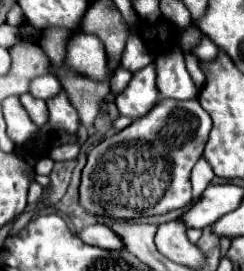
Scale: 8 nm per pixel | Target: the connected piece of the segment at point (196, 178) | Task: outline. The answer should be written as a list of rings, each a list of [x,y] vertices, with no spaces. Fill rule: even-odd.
[[[202,155],[191,172],[193,205],[201,197],[202,193],[208,184],[211,183],[214,176],[215,174],[212,171],[210,164]]]

